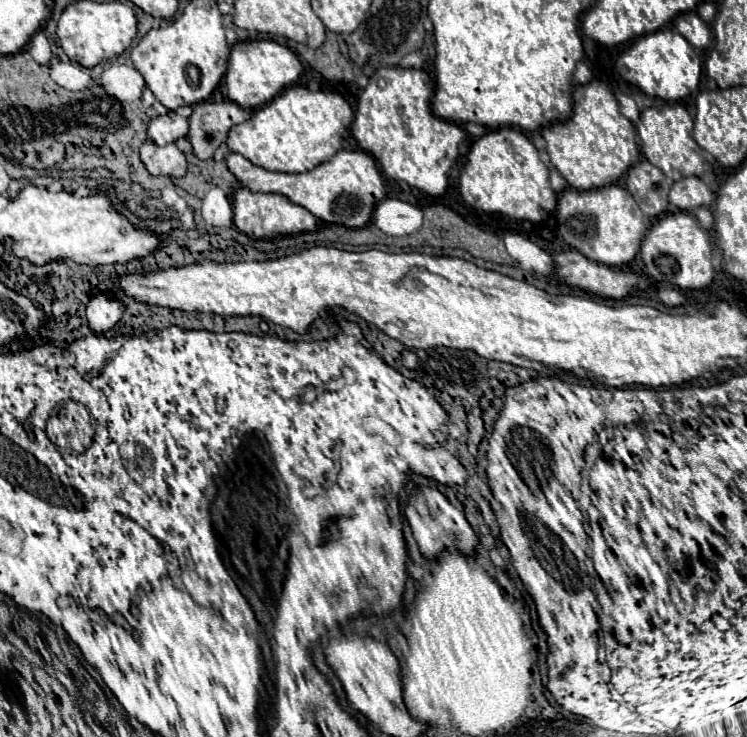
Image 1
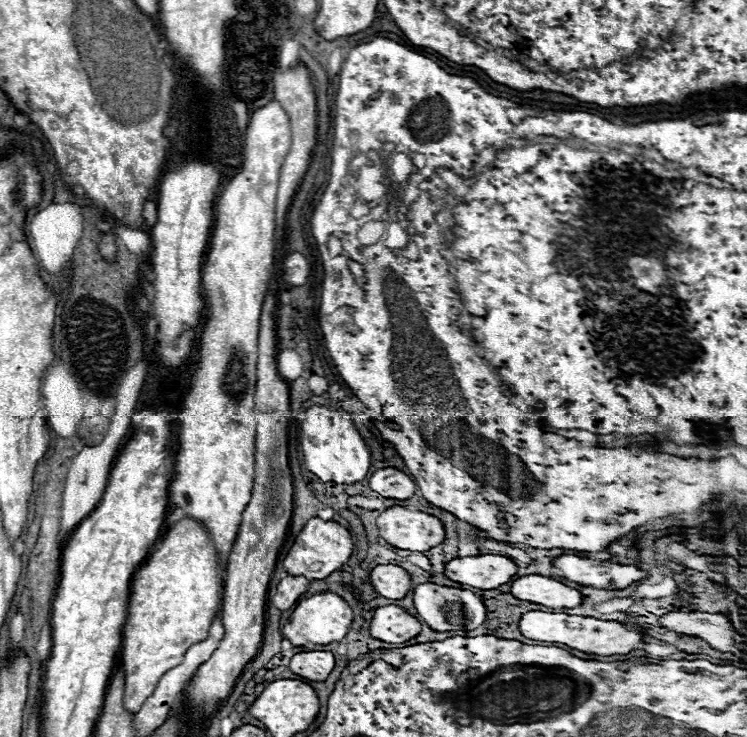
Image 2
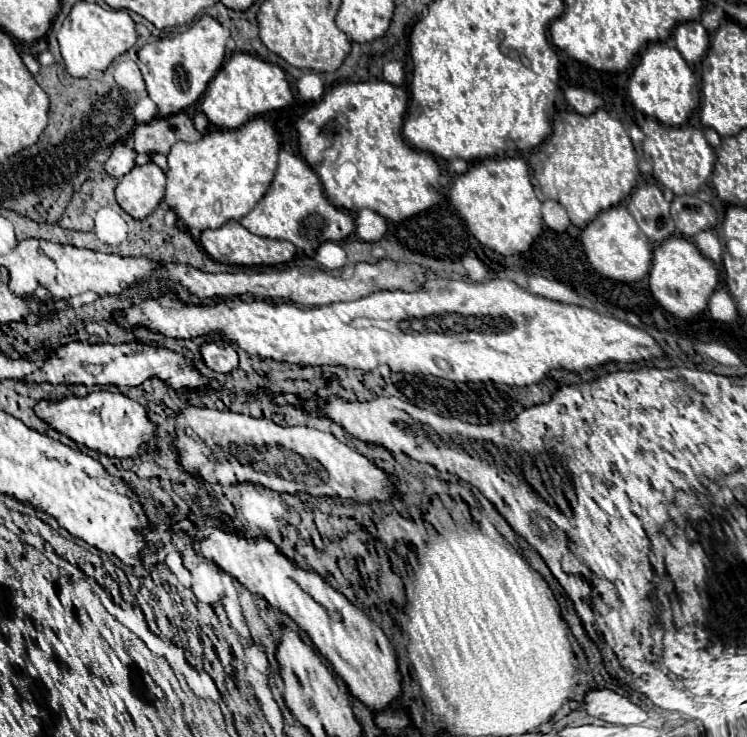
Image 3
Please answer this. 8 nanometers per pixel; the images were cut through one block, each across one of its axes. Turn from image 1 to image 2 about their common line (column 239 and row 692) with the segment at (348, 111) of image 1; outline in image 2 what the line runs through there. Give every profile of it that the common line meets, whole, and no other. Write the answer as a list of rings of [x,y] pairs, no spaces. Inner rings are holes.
[[[186,516],[178,520],[149,553],[146,564],[140,566],[130,584],[128,616],[122,630],[122,664],[126,674],[124,706],[130,712],[136,714],[140,710],[144,700],[154,694],[162,674],[180,664],[190,646],[208,638],[208,630],[220,606],[222,598],[220,592],[222,592],[222,580],[218,576],[218,552],[208,530],[194,518]]]

